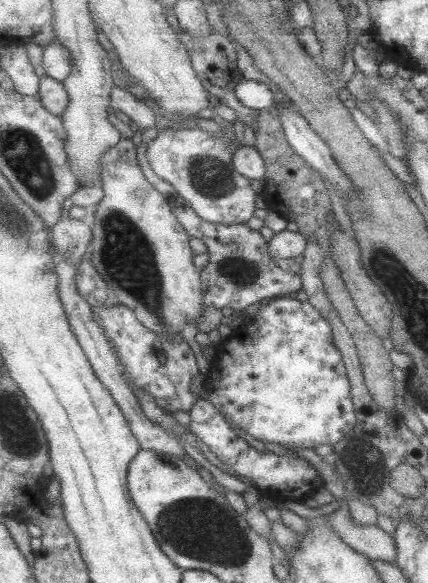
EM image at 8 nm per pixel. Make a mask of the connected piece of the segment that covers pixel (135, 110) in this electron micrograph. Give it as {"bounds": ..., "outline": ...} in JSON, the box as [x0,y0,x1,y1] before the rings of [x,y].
{"bounds":[113,86,158,130],"outline":[[[122,86],[117,87],[114,89],[113,99],[113,107],[124,117],[136,123],[136,126],[144,130],[158,127],[156,111],[144,100],[133,95],[129,89],[124,89]]]}

